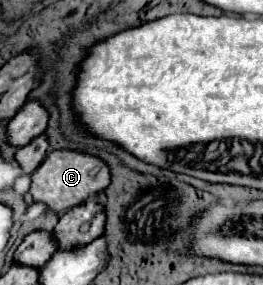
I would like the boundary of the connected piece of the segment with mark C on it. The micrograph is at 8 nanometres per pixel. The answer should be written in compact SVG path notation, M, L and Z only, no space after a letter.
M52 150L40 168L34 172L30 194L36 202L46 202L50 210L60 212L72 206L78 206L92 198L96 192L104 190L110 184L110 166L98 158L78 150Z

